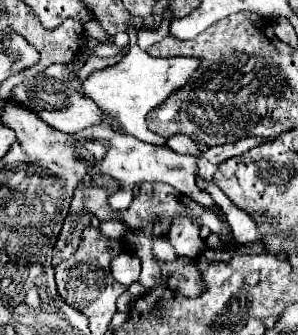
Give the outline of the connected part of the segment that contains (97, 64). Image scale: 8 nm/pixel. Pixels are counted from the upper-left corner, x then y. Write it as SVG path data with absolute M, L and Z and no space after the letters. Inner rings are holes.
M126 45L123 48L123 53L122 55L116 55L115 57L108 57L108 58L101 58L98 56L92 56L89 58L85 65L77 71L77 77L80 81L84 81L87 79L94 71L103 69L107 66L115 65L118 63L123 55L126 55L129 51L130 45Z

